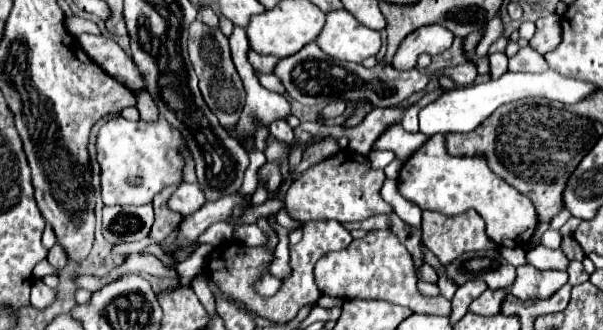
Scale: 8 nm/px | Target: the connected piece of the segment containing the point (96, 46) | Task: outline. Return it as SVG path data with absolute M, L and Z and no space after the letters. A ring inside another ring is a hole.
M83 33L79 37L79 45L83 51L105 69L113 79L121 81L129 89L145 89L145 83L141 81L141 75L137 73L137 67L133 67L131 57L125 55L125 51L109 37L103 35L89 35Z

